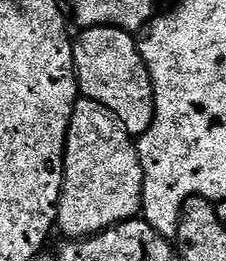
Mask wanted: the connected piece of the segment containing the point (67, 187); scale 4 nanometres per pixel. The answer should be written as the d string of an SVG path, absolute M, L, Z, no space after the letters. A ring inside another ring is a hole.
M83 96L77 97L64 145L64 187L60 193L60 209L56 211L59 233L61 230L65 239L79 240L101 234L120 222L129 222L141 213L143 191L144 173L133 135L120 127L103 104Z

